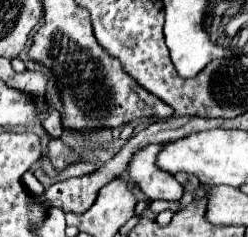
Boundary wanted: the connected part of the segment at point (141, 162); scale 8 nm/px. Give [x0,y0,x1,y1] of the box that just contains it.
[127,144,183,200]

